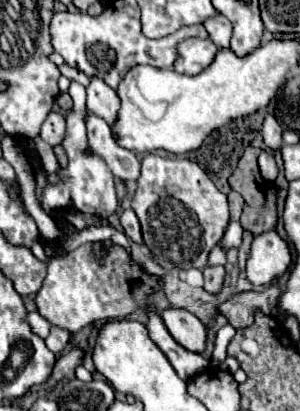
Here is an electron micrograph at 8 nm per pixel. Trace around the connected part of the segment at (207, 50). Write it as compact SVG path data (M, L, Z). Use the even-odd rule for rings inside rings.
M188 38L178 46L178 58L174 62L174 70L182 74L198 74L202 72L216 56L216 44L212 40Z

